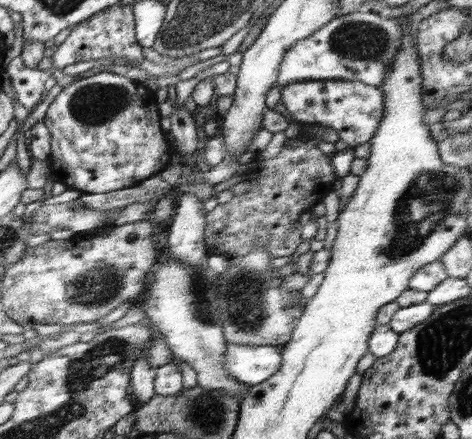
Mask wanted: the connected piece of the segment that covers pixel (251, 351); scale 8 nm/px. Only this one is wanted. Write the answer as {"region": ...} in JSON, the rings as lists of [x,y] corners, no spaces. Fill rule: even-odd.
{"region":[[[227,343],[223,370],[239,384],[252,387],[276,375],[282,362],[282,350],[275,346]]]}

